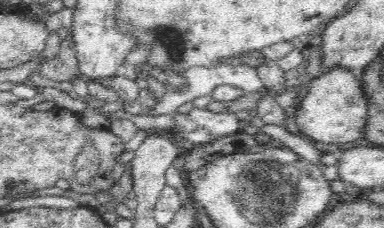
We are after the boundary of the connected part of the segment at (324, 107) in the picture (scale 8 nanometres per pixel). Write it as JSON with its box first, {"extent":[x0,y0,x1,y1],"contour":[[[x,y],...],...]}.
{"extent":[296,67,368,143],"contour":[[[337,67],[323,72],[311,81],[307,95],[299,101],[296,122],[307,137],[321,143],[351,143],[364,137],[368,107],[366,95],[358,74]]]}

